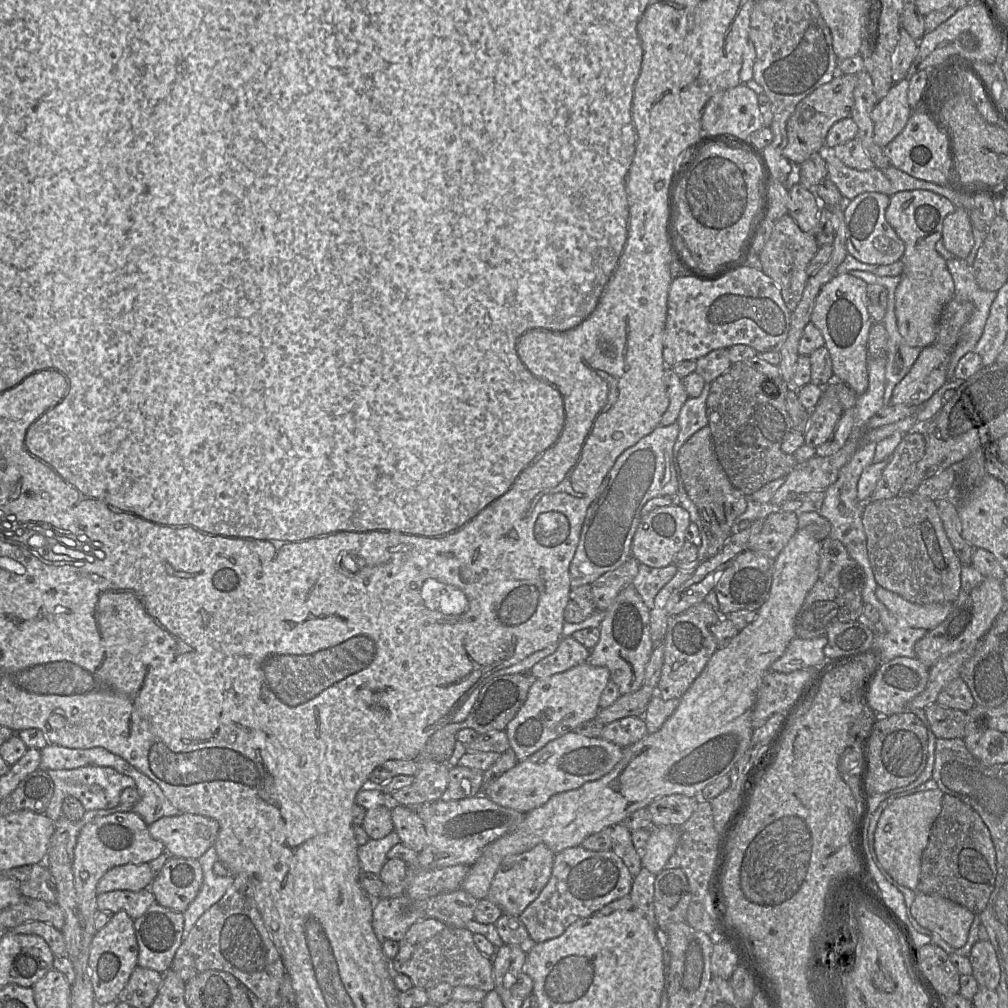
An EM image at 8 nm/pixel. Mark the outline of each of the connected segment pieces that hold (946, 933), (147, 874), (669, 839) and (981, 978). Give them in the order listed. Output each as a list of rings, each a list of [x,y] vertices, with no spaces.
[[[917,892],[911,913],[922,927],[937,934],[953,948],[961,948],[966,944],[976,916],[948,899]]]
[[[149,863],[124,864],[109,869],[99,880],[96,893],[113,890],[140,891],[150,889],[153,873]]]
[[[659,826],[650,828],[650,837],[641,851],[641,863],[644,868],[654,875],[665,869],[665,865],[671,856],[675,854],[681,835],[681,827]]]
[[[988,940],[977,941],[968,958],[972,976],[979,987],[996,990],[1000,980],[1000,967],[992,944]]]

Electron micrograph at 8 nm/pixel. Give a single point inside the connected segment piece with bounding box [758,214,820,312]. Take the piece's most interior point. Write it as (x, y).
(786, 255)

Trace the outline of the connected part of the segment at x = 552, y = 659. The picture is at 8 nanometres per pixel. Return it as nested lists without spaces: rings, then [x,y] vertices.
[[[563,637],[554,653],[537,662],[531,671],[539,678],[565,672],[584,662],[588,663],[590,650],[572,637]]]

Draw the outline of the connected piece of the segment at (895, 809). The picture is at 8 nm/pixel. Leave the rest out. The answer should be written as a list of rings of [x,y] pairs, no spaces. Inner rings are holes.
[[[940,789],[926,790],[895,799],[881,814],[874,833],[874,848],[878,861],[901,886],[917,889],[921,871],[921,857],[928,845],[931,828],[942,809],[944,793]]]

